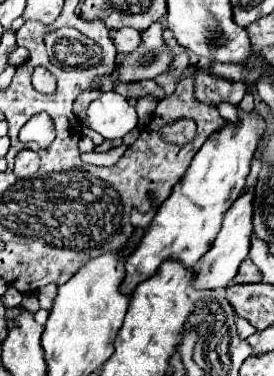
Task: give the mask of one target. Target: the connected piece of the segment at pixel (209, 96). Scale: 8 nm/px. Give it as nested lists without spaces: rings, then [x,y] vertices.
[[[197,70],[193,78],[195,78],[195,96],[199,96],[201,102],[211,106],[217,106],[221,102],[239,104],[247,90],[245,84],[227,84],[227,80],[219,80],[217,76],[211,76],[203,70]]]

